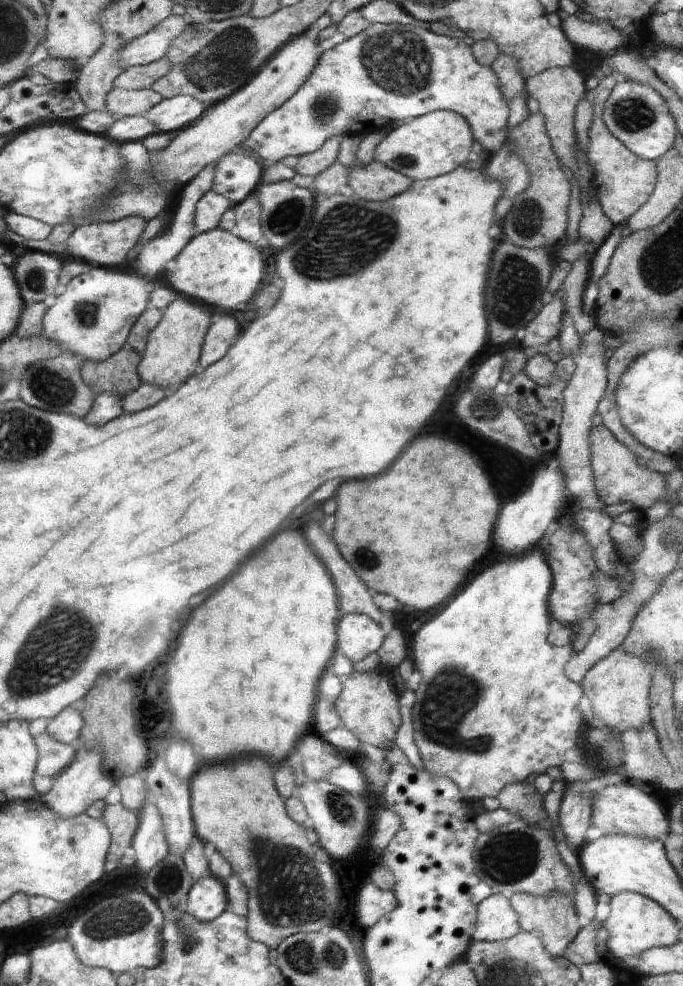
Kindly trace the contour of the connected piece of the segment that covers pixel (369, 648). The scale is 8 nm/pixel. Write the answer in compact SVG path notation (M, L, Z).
M356 614L341 615L338 626L337 652L343 654L352 663L377 652L384 642L382 628L372 622L368 616Z

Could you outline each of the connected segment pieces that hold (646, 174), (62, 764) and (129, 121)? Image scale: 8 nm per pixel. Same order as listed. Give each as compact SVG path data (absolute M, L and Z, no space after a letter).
M602 78L594 89L593 121L588 130L587 160L594 169L594 183L595 188L598 189L598 202L602 206L602 212L618 226L618 224L626 223L641 206L648 202L656 186L657 161L636 156L606 130L602 120L602 110L616 83L613 78Z
M42 733L37 738L37 750L40 752L37 771L40 776L55 778L79 753L79 747L76 743L60 744L60 742L52 740L48 734Z
M144 115L128 116L124 118L117 118L116 122L110 126L110 130L106 132L106 136L119 144L126 142L142 141L147 136L156 134L158 130L150 124L148 118Z

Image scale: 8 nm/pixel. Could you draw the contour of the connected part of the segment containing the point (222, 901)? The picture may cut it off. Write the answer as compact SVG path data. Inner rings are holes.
M212 874L193 882L188 891L188 912L192 918L200 922L210 922L226 911L227 894L224 883Z

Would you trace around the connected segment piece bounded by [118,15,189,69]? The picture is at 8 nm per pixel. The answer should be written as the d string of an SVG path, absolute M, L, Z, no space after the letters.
M170 15L156 29L136 38L118 52L118 64L124 69L134 65L147 65L166 56L172 40L182 34L189 19L186 16Z

